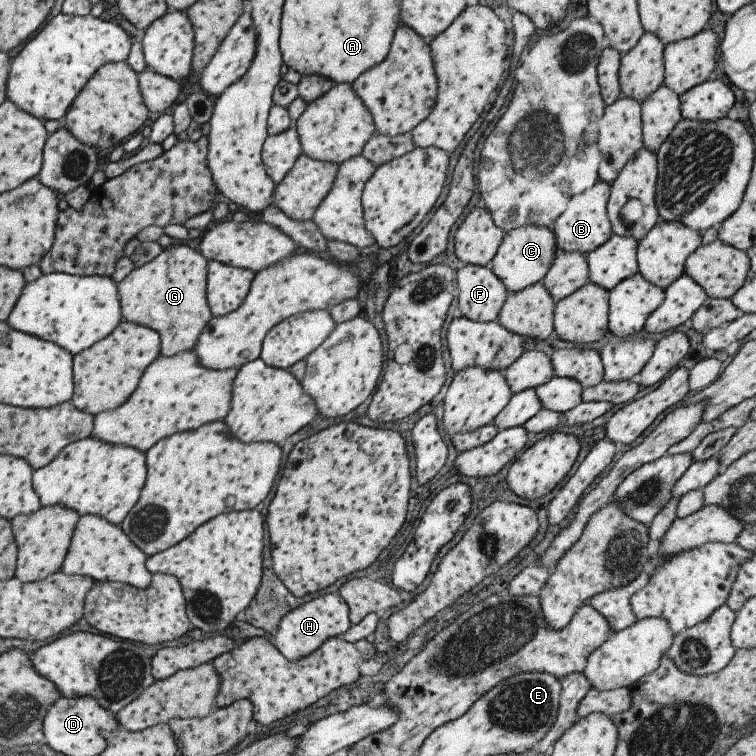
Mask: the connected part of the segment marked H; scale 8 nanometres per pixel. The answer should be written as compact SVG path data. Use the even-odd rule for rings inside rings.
M338 593L318 596L282 617L274 634L275 647L291 661L299 661L320 648L326 640L341 637L351 627L349 606Z

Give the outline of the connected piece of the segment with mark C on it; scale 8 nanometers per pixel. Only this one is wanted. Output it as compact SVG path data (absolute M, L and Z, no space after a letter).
M524 225L505 233L496 257L489 266L509 292L517 293L542 282L554 262L557 249L555 234L551 229Z

